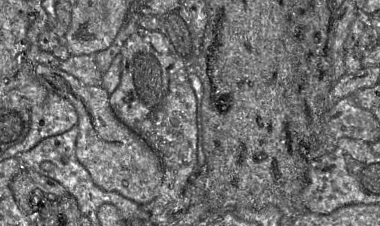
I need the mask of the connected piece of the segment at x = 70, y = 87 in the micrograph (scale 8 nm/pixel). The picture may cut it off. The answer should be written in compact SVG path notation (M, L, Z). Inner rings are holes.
M36 64L34 78L48 91L69 100L77 115L79 133L76 157L89 172L93 183L106 192L117 192L144 205L154 200L163 179L163 168L156 152L136 133L125 126L110 107L110 94L101 86L86 86L74 76L57 68Z

